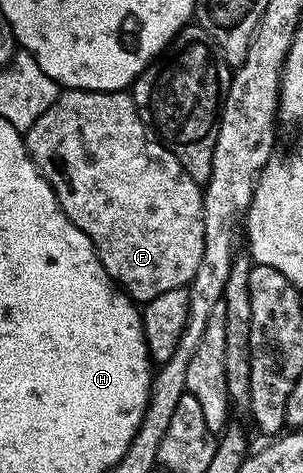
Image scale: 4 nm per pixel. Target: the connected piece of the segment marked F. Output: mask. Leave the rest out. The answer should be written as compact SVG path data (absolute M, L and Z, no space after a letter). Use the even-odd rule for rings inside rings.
M63 89L57 100L34 124L25 131L26 151L36 164L39 172L46 177L52 192L56 192L56 200L60 200L60 208L72 220L76 228L80 228L92 240L104 268L111 278L134 299L135 303L145 304L156 300L163 292L172 292L172 288L189 287L196 276L196 268L200 268L200 256L204 256L204 204L202 203L203 187L176 160L176 156L152 133L149 126L142 121L134 106L134 99L126 90L68 90Z

